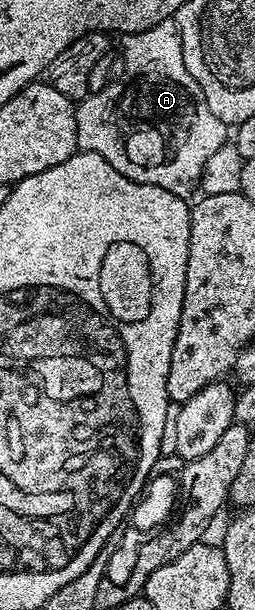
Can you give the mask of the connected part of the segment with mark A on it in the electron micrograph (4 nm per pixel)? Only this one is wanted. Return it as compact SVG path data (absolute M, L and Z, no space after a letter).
M175 19L158 22L158 26L150 26L150 30L125 35L123 40L126 74L76 104L78 145L83 151L106 158L106 162L110 162L118 174L134 182L162 186L175 196L191 197L191 192L197 191L206 161L229 139L229 125L222 123L218 114L206 106L198 82L190 70L186 70L180 26Z

